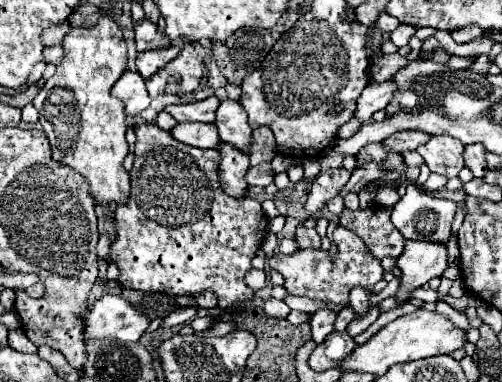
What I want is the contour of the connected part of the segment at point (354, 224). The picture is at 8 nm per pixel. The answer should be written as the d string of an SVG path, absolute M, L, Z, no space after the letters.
M368 206L366 210L348 210L344 208L340 214L340 226L356 232L368 250L382 258L398 258L404 250L406 240L390 222L392 206Z

